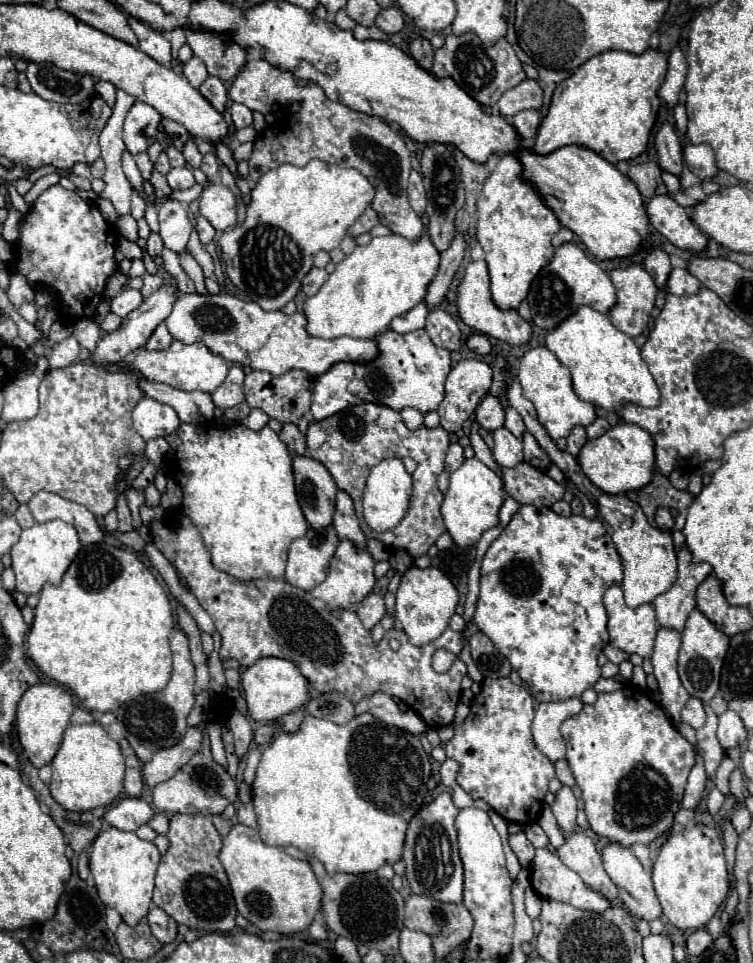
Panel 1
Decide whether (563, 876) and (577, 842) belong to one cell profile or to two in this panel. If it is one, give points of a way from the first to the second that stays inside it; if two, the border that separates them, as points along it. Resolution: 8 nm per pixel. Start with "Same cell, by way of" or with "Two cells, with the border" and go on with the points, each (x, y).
Two cells, with the border (555, 849), (560, 860), (570, 870), (579, 874), (580, 878), (592, 890), (602, 894), (612, 904)

